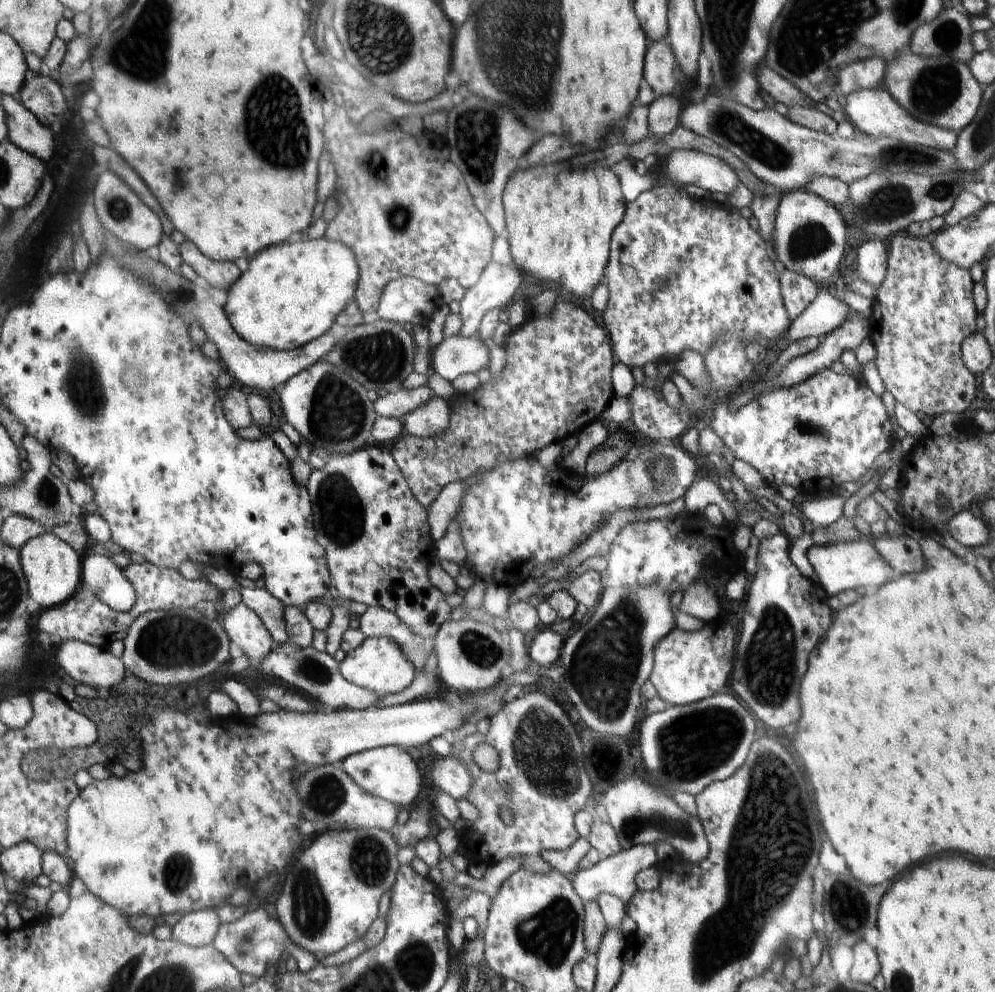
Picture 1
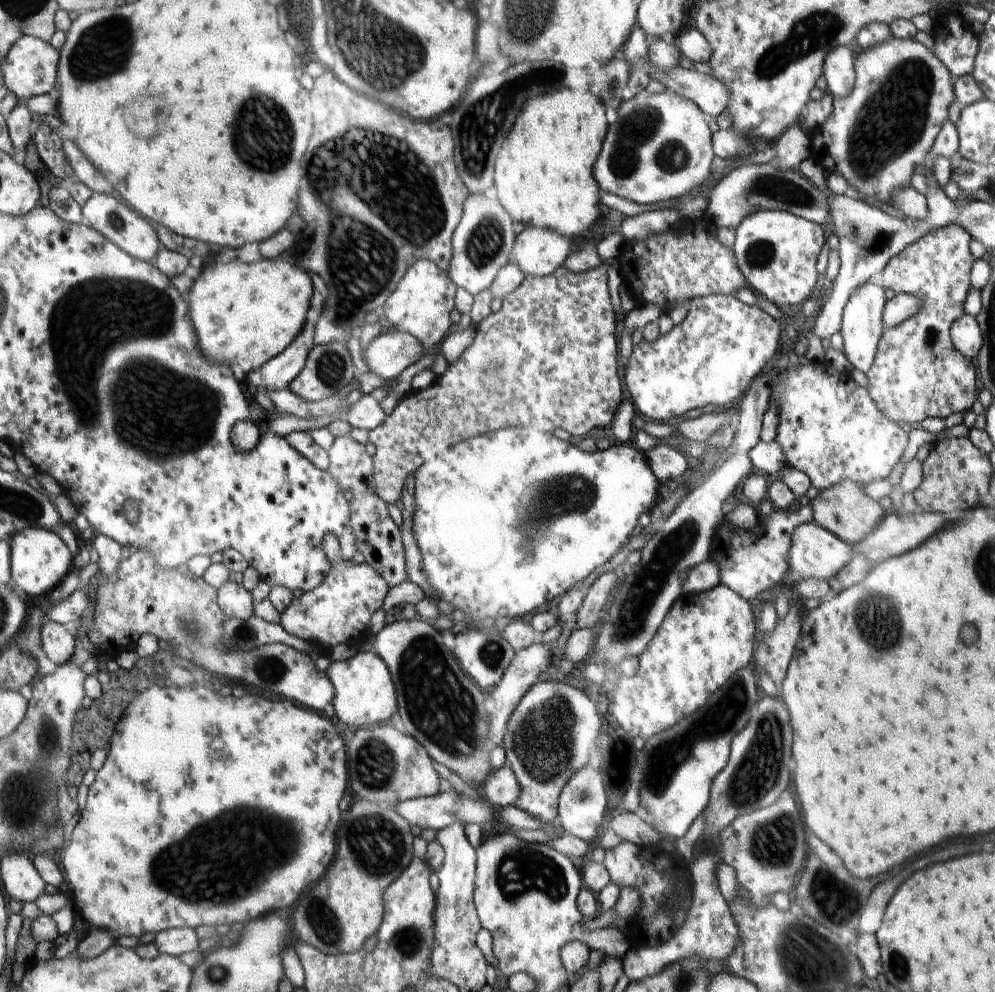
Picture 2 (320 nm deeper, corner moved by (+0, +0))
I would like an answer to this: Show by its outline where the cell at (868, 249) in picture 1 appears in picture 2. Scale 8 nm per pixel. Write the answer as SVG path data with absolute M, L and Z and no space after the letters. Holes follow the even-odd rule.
M867 282L849 296L846 306L843 308L841 329L839 333L843 340L842 352L849 362L849 369L858 370L864 374L874 362L880 337L883 333L883 310L886 304L884 288Z

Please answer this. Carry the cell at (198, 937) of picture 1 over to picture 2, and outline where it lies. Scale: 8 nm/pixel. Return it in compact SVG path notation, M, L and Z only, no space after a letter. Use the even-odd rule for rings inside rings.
M180 927L159 932L153 943L157 946L160 955L180 957L184 953L200 950L198 941L195 929Z

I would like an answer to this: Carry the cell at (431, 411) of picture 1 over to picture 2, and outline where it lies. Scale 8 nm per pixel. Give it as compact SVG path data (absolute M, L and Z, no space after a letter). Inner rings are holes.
M362 394L352 400L351 407L347 410L344 420L352 428L372 430L376 425L383 424L385 414L379 402L372 395Z

